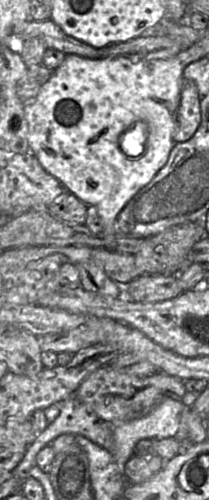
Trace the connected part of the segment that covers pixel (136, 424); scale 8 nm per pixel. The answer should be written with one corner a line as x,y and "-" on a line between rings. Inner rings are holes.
169,396
163,399
148,414
122,425
113,425
116,463
122,468
134,455
138,441
142,439
175,437
180,426
180,416
186,405

